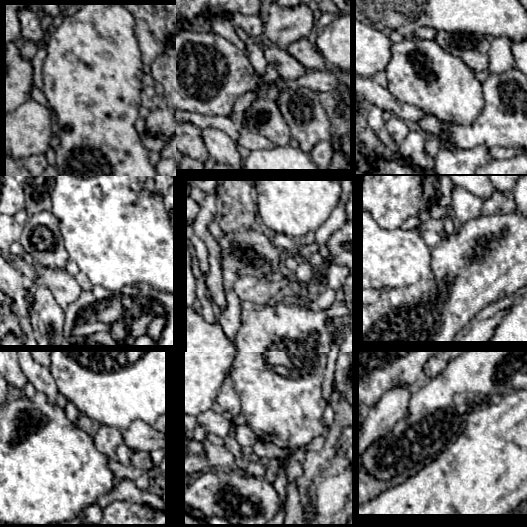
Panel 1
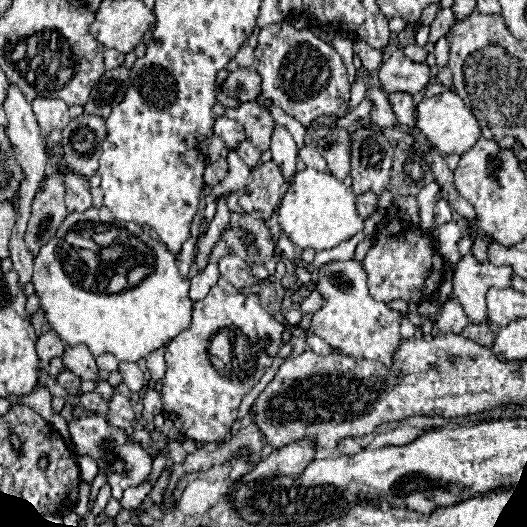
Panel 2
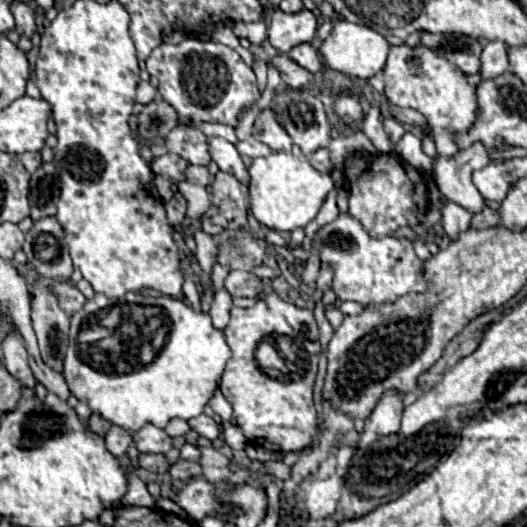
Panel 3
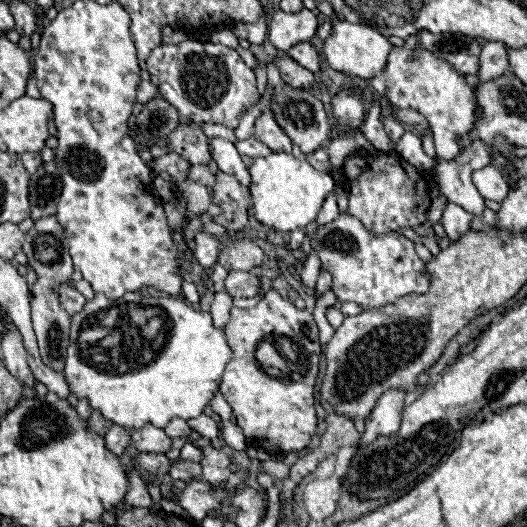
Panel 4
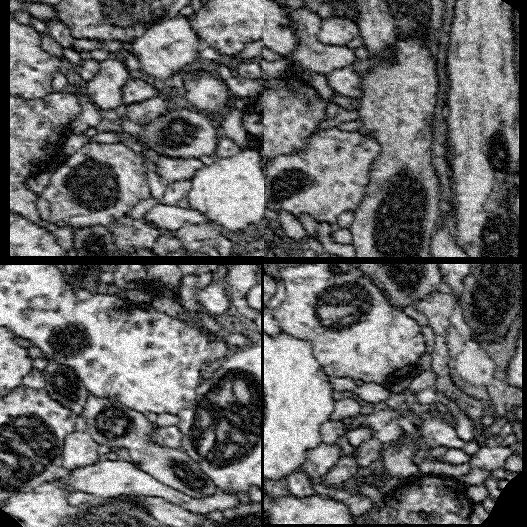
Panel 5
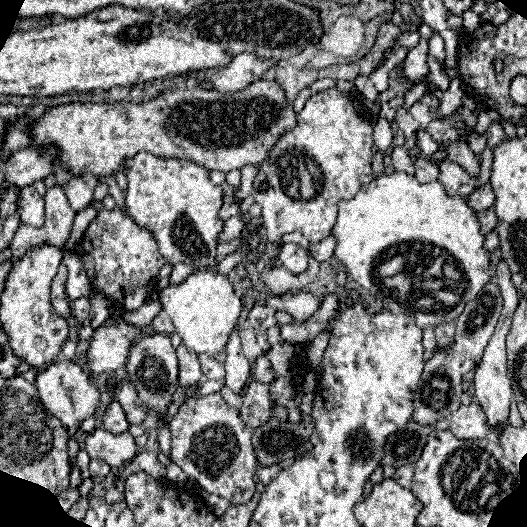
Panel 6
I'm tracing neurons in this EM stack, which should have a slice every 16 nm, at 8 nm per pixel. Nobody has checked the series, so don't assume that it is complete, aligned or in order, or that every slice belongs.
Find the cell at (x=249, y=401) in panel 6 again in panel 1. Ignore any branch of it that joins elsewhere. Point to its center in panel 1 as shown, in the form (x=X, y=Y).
(x=186, y=137)

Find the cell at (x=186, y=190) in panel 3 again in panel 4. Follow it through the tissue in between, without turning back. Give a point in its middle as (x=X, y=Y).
(x=198, y=197)

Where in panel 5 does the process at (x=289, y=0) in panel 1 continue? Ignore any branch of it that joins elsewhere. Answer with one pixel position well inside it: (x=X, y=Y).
(x=89, y=69)

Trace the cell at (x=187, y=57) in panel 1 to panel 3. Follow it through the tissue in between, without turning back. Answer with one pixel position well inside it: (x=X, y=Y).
(x=206, y=82)

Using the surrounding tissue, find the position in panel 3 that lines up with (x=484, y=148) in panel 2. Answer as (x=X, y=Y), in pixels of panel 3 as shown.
(x=398, y=54)

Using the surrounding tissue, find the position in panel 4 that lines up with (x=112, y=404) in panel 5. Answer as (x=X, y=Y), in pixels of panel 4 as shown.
(x=62, y=237)

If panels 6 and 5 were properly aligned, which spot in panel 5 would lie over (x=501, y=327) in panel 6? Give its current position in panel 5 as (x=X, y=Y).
(x=171, y=493)

